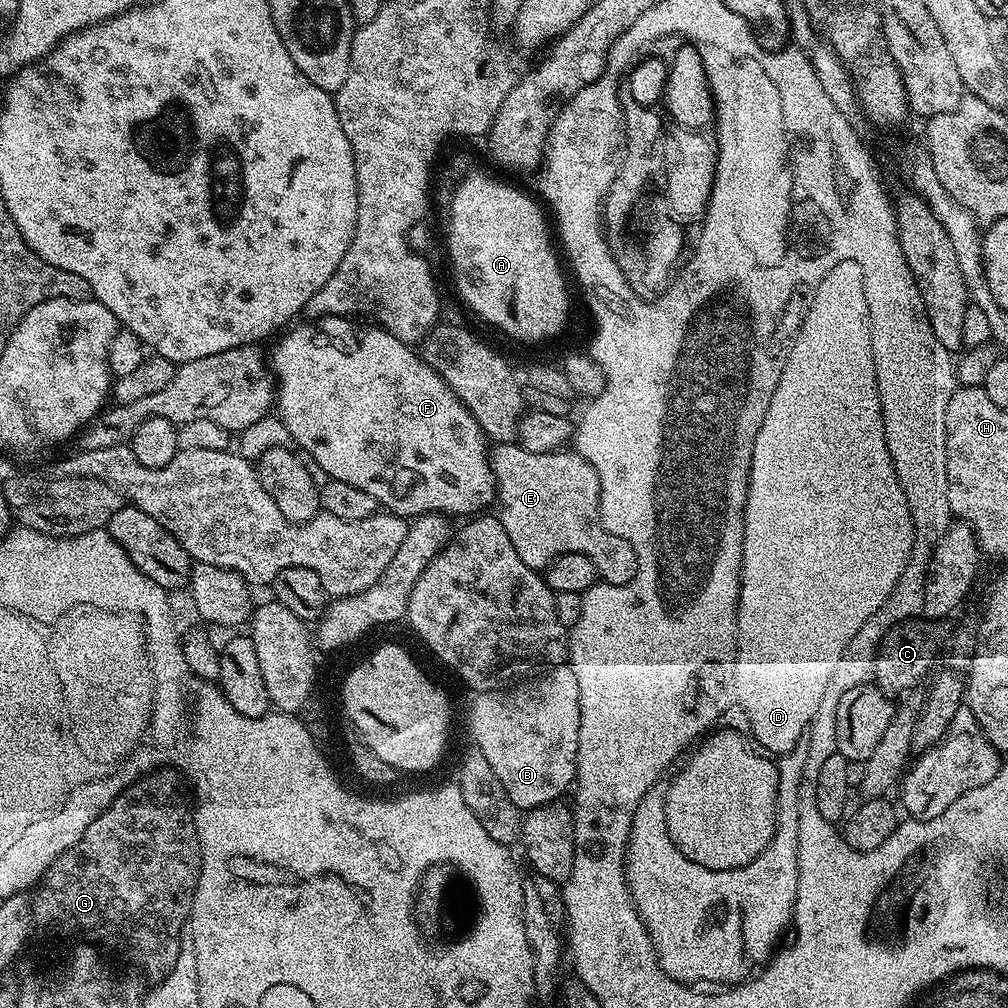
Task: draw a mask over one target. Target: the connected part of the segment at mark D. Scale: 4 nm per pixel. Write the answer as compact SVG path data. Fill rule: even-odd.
M843 260L825 271L822 282L818 282L814 298L808 302L808 313L804 315L800 332L786 358L786 366L782 366L782 378L778 378L778 386L774 386L766 418L762 418L762 430L758 430L758 438L754 438L754 450L748 471L740 567L740 601L736 604L735 703L739 711L746 714L750 736L765 748L760 747L765 753L791 754L794 746L805 739L806 729L811 725L814 714L818 714L818 706L822 706L822 694L826 694L826 686L830 686L830 678L834 678L834 670L838 670L838 662L842 662L842 654L846 654L846 646L850 646L854 634L858 634L858 630L866 626L868 619L878 614L886 598L890 598L890 590L898 586L898 578L902 578L902 570L908 565L915 541L916 531L910 506L898 482L890 450L886 446L878 378L874 370L870 306L866 306L862 270L857 260Z

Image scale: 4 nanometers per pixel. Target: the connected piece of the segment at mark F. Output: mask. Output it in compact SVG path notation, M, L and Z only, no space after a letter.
M322 316L308 323L312 324L297 323L295 326L289 327L279 337L281 340L277 342L272 356L270 352L270 372L276 383L274 404L278 409L278 417L285 424L295 445L298 444L305 448L312 455L313 461L311 460L311 463L317 469L320 467L328 480L350 482L350 486L358 486L358 490L366 490L366 494L371 494L381 509L405 518L415 518L425 514L443 514L449 518L455 518L455 516L468 518L487 509L484 507L495 501L496 479L492 473L492 466L488 462L490 444L484 431L478 426L478 422L472 417L467 406L456 397L454 390L450 390L450 386L446 386L444 379L426 363L424 357L413 345L403 344L385 328L379 326L363 328L360 325L363 323L353 322L342 316Z

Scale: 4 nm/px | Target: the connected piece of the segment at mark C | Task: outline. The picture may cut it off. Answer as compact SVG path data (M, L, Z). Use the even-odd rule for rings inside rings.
M913 618L890 628L884 636L883 642L880 643L880 651L876 654L874 665L876 687L893 698L899 698L910 689L917 687L921 683L920 679L924 675L927 677L933 671L932 663L935 662L940 647L943 644L945 647L946 641L949 639L950 628L947 628L946 625L944 620Z

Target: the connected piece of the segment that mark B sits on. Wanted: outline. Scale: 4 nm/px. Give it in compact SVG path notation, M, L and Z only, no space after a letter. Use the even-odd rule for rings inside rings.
M562 663L547 669L537 680L528 680L517 688L501 686L491 692L481 692L468 712L468 728L472 731L471 743L486 754L486 762L498 774L498 782L510 794L510 802L521 810L544 808L561 799L564 791L576 783L578 762L578 730L580 729L580 703L578 702L578 678L574 670Z

